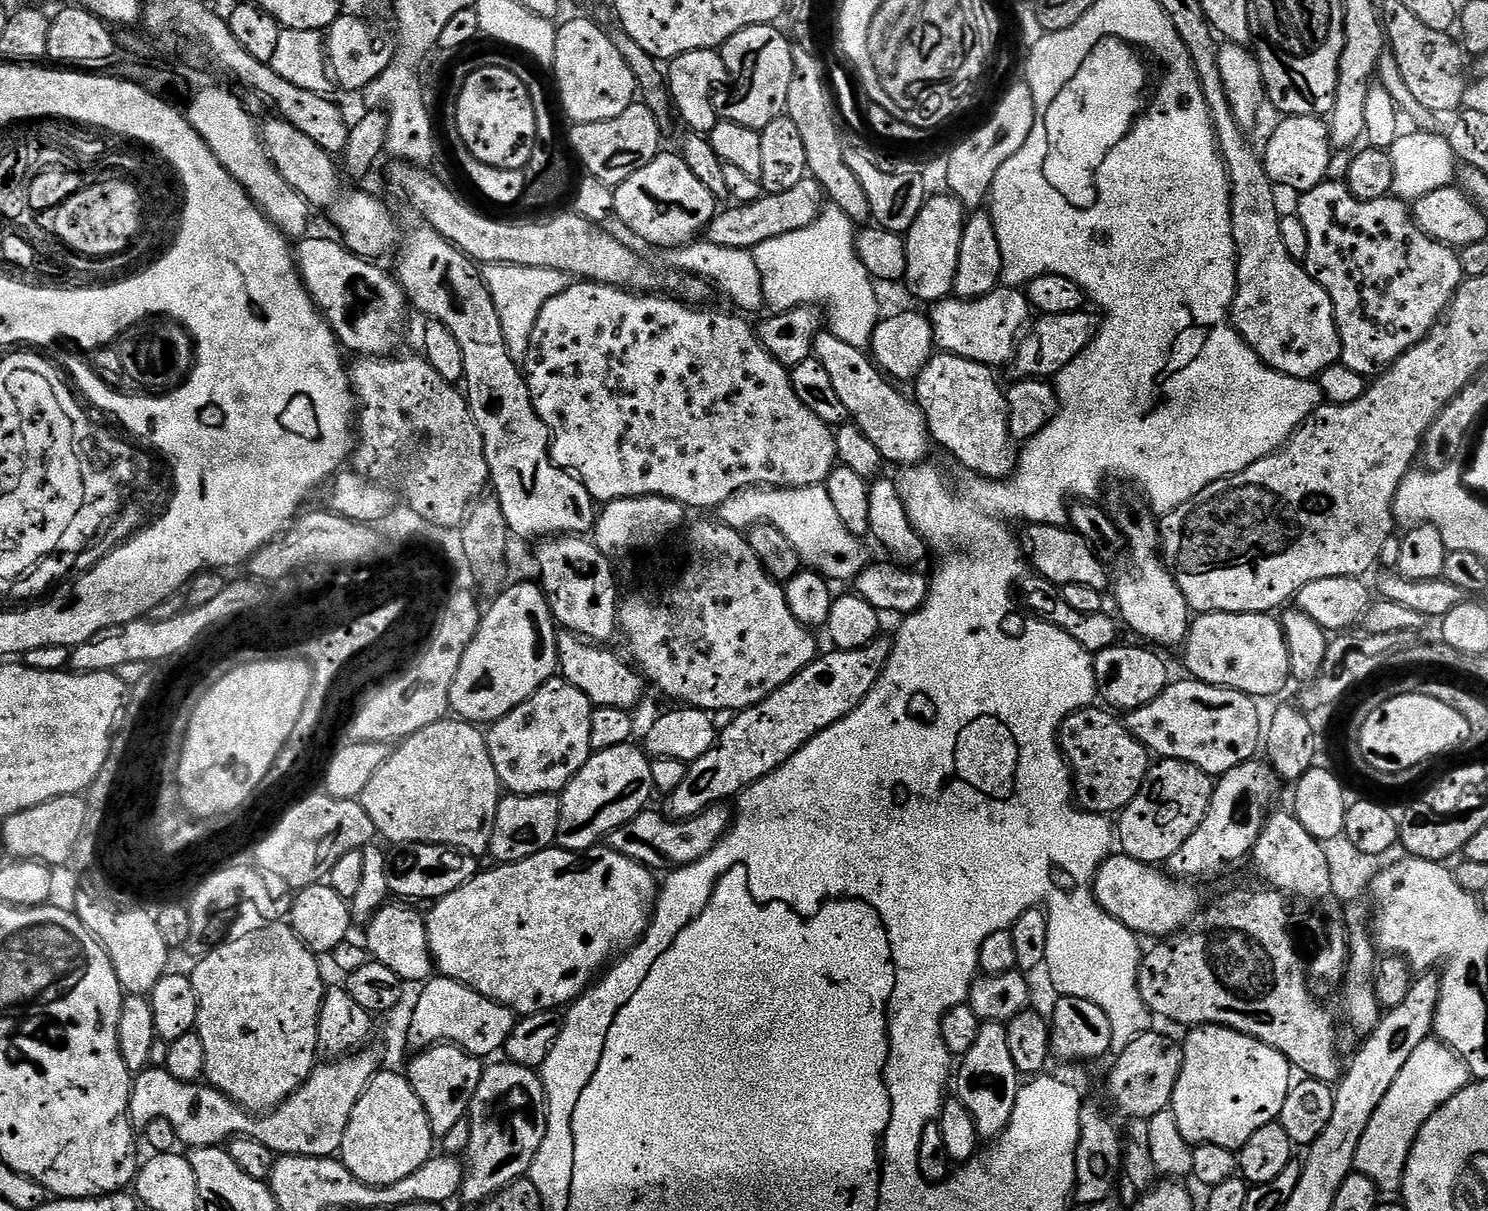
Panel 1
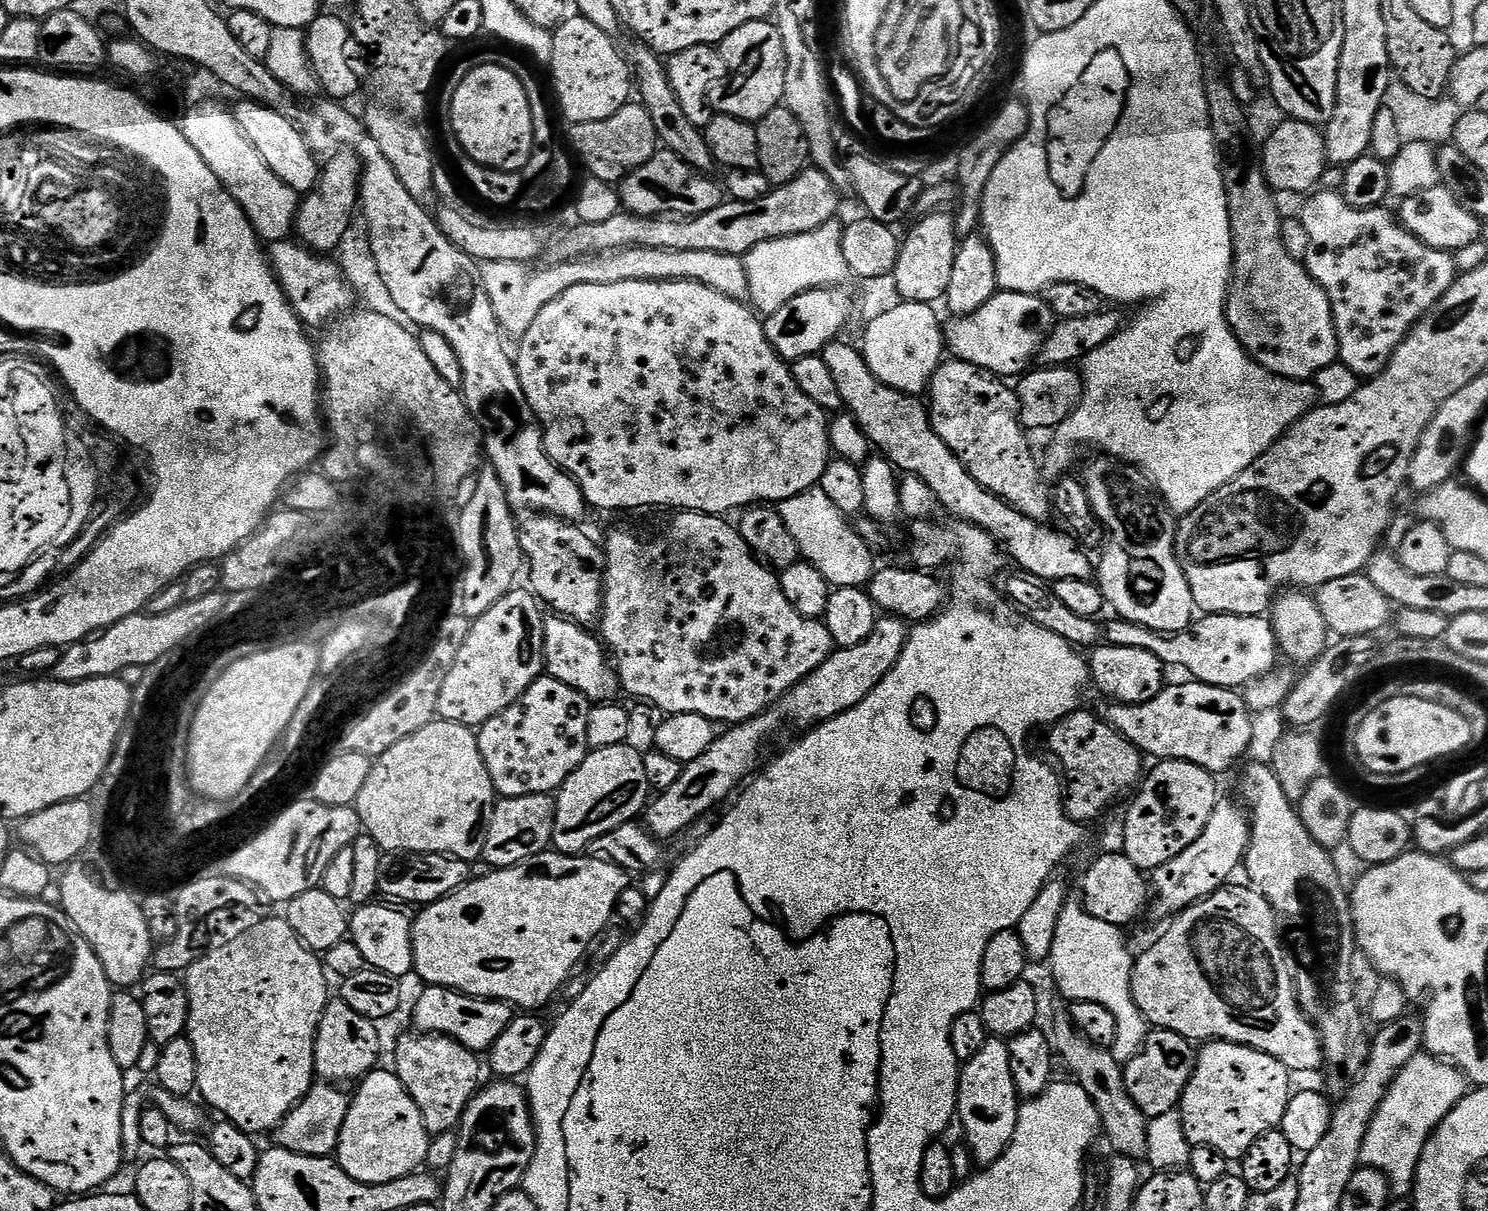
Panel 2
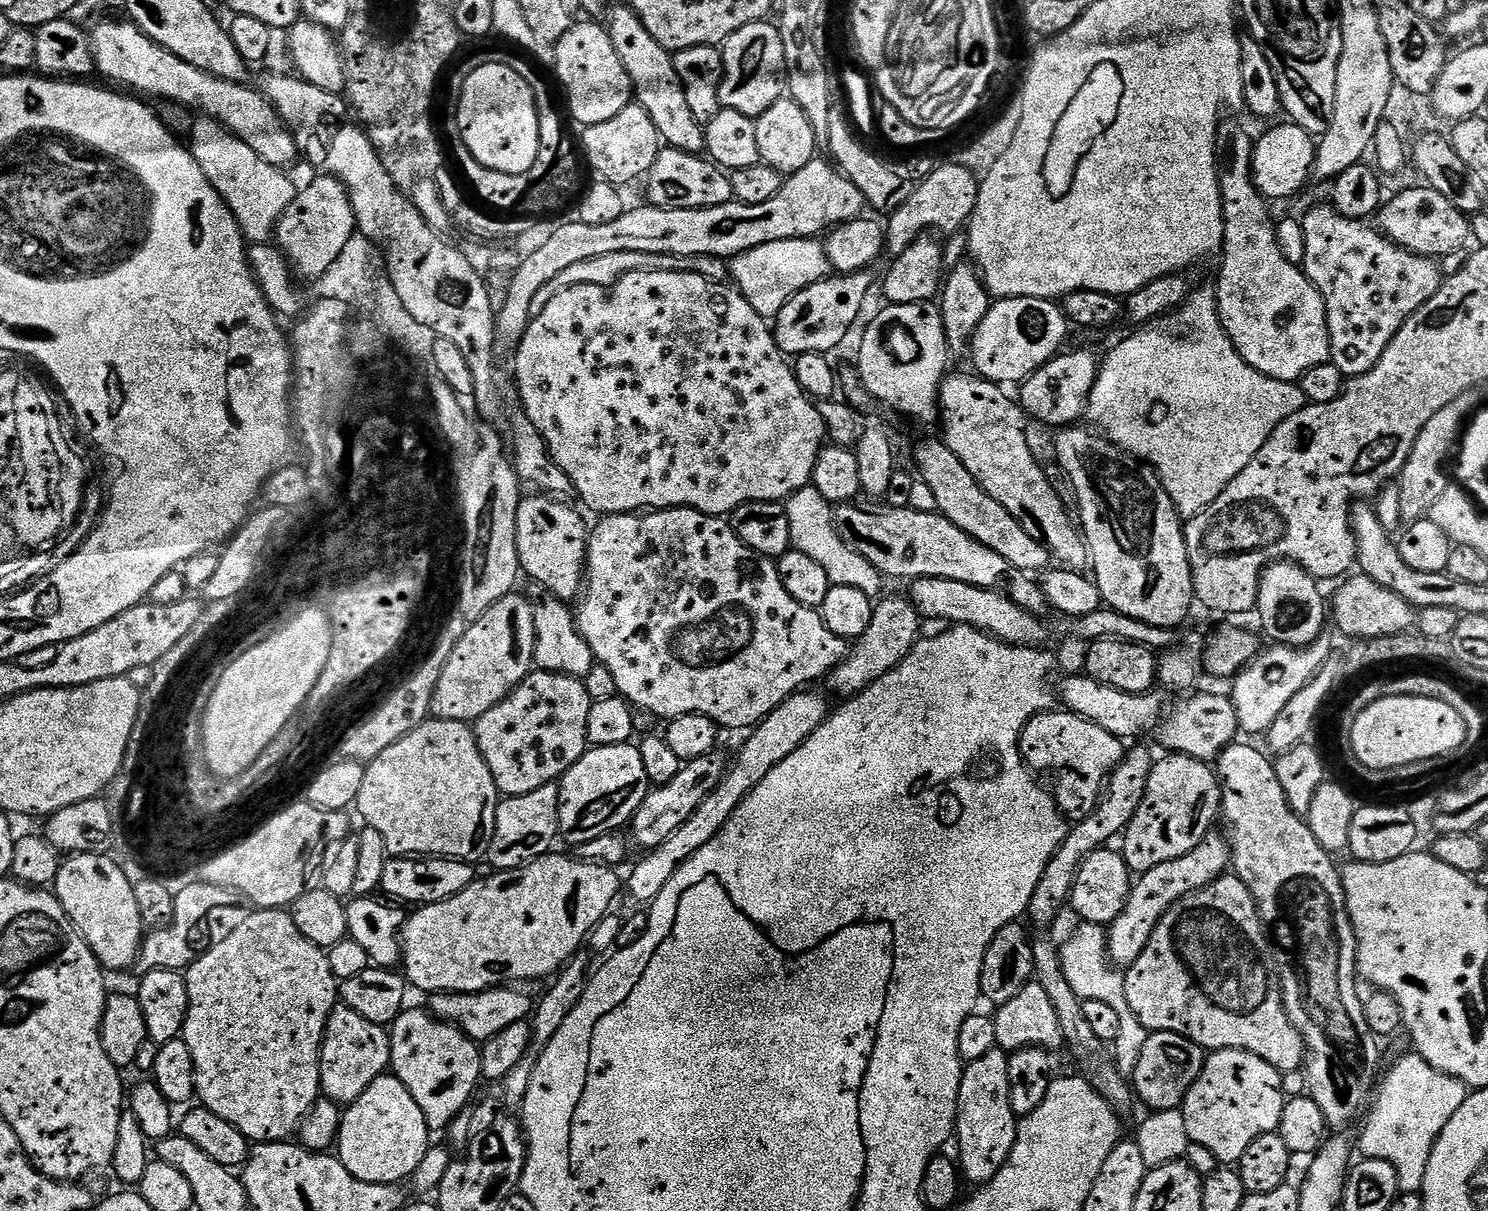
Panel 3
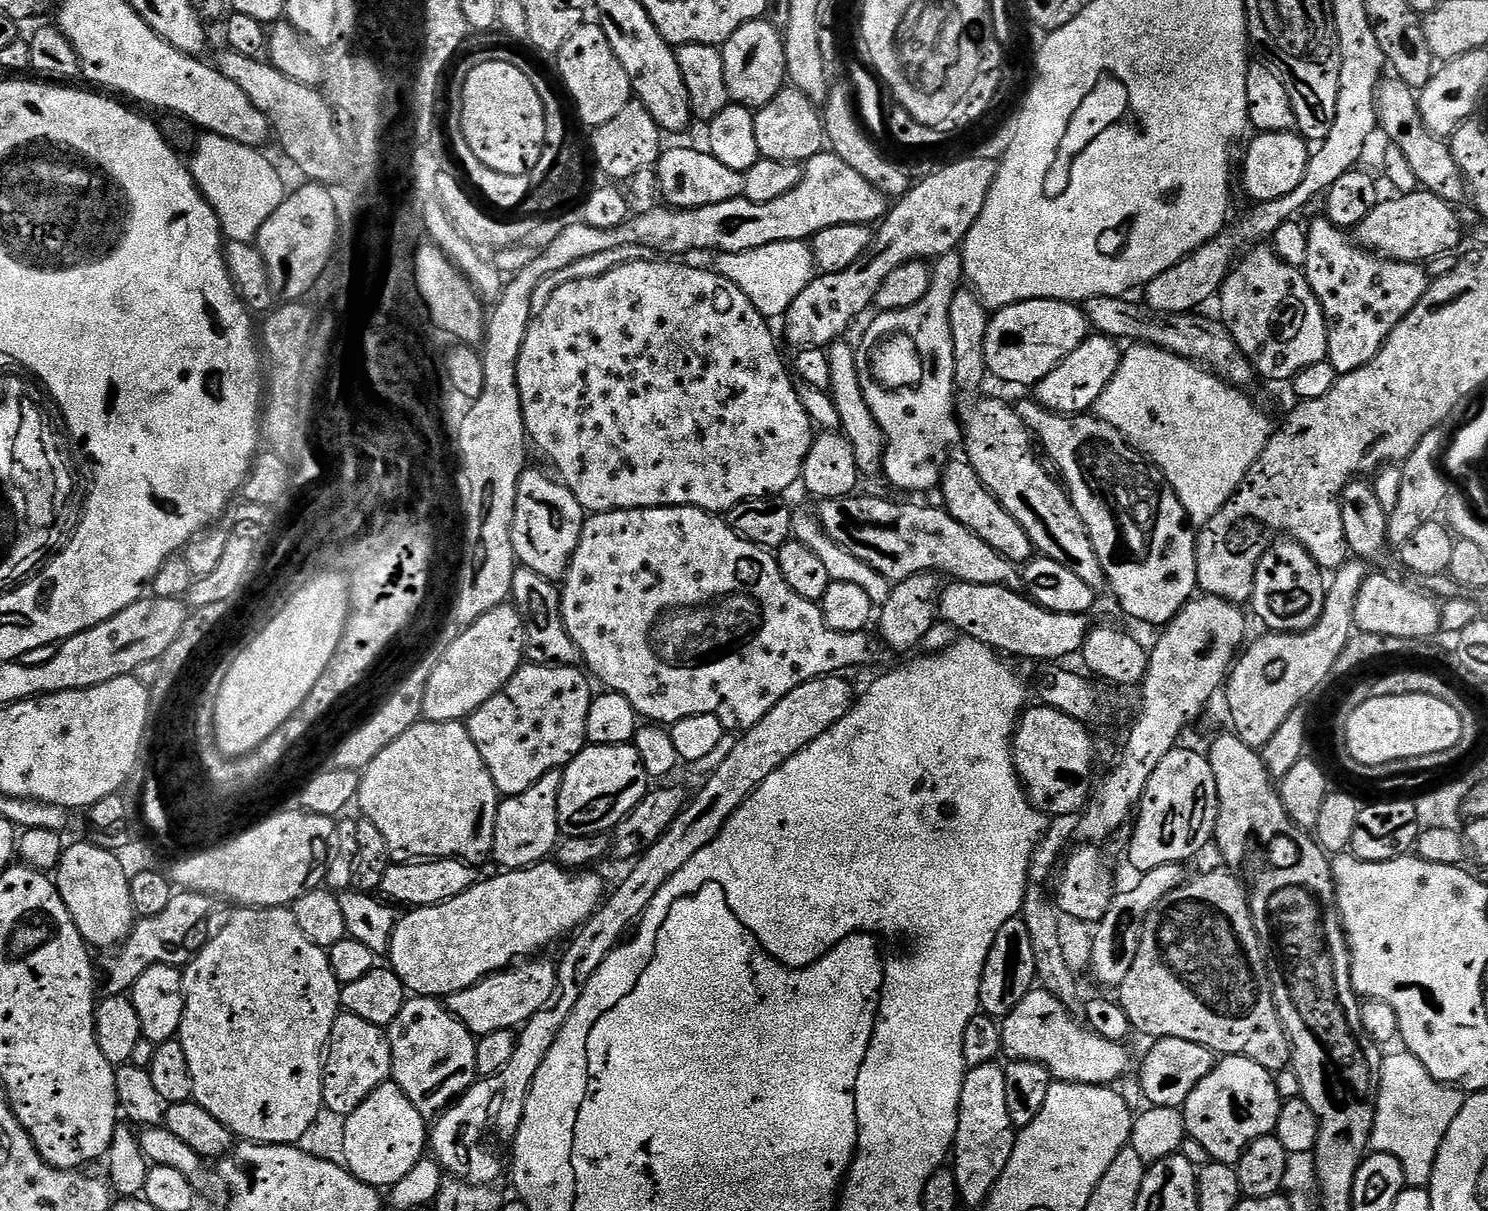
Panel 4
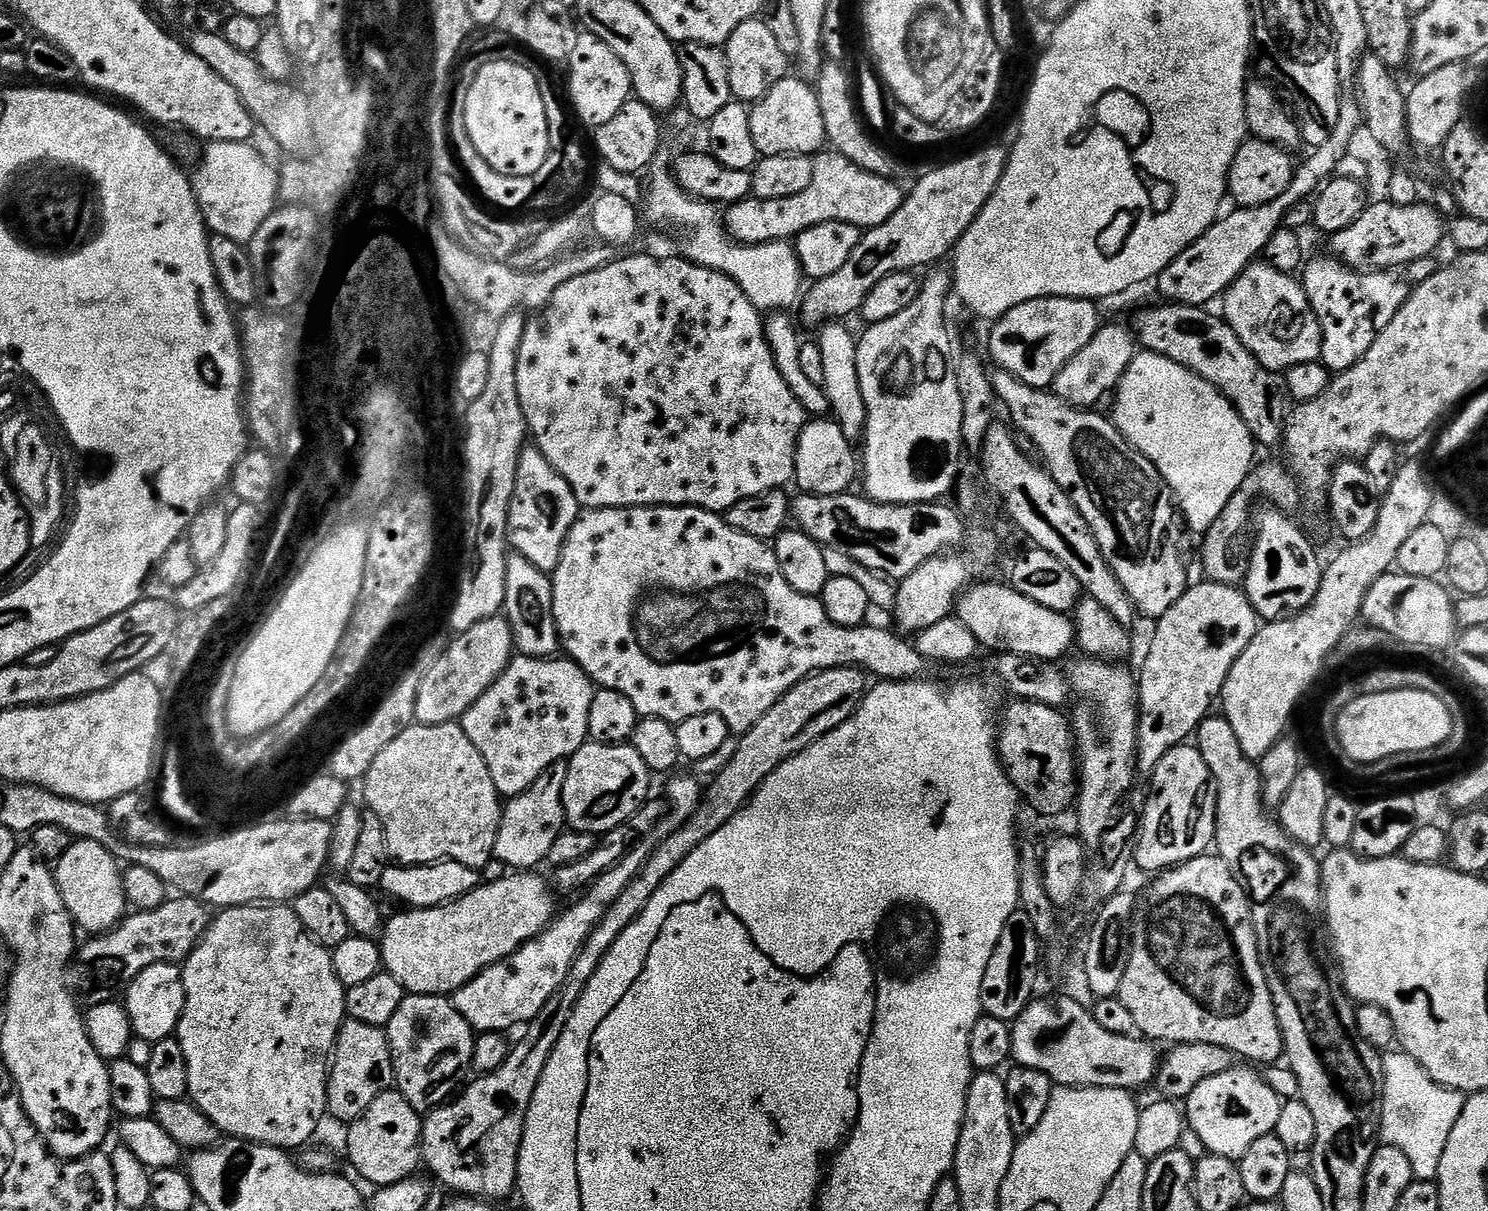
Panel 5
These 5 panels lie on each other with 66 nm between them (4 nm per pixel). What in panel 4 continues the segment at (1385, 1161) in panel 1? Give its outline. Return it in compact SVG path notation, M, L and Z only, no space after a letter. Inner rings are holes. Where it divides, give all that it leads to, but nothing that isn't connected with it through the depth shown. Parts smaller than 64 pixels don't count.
M1399 1050L1393 1056L1385 1055L1380 1065L1380 1093L1376 1096L1376 1117L1372 1127L1372 1152L1390 1154L1390 1158L1398 1158L1402 1162L1404 1183L1409 1188L1427 1188L1430 1178L1434 1174L1434 1162L1438 1158L1438 1150L1442 1146L1442 1138L1446 1138L1446 1130L1450 1130L1450 1122L1458 1118L1458 1110L1462 1110L1466 1096L1461 1089L1443 1084L1435 1080L1418 1062L1414 1053Z

